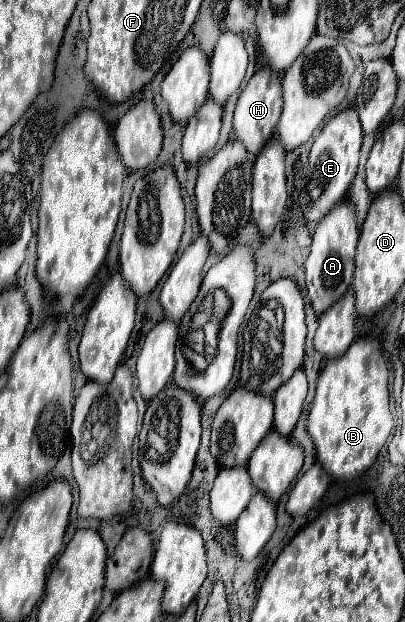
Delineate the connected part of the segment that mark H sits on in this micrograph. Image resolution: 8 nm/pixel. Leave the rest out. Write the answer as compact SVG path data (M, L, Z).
M269 66L259 68L251 76L251 80L247 82L245 90L239 96L237 108L235 108L235 120L233 120L233 132L235 132L237 140L241 140L245 144L249 154L255 156L261 150L261 146L265 146L265 142L273 136L273 130L281 116L281 106L283 106L283 94L281 94L279 74L275 70L271 70Z

